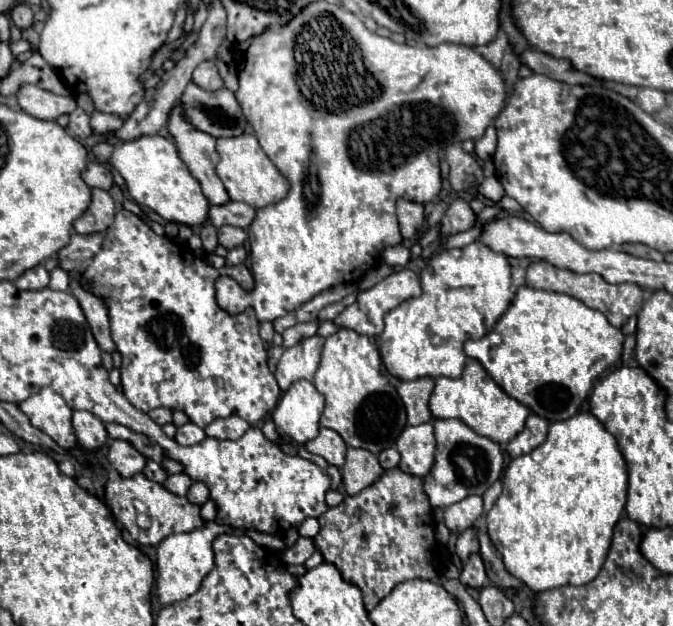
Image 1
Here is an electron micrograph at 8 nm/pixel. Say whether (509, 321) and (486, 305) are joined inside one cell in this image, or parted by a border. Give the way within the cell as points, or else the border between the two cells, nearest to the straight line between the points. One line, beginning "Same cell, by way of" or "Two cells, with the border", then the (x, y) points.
Two cells, with the border (468, 360), (463, 349), (467, 339), (483, 338), (492, 330), (498, 318), (510, 307), (516, 295), (517, 287)

